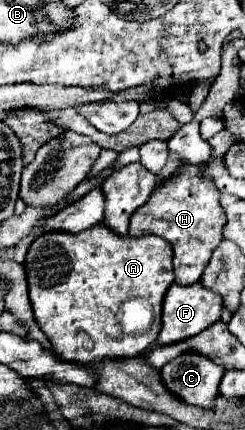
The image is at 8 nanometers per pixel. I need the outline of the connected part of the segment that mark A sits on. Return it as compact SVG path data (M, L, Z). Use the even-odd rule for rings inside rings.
M97 223L95 227L81 231L77 235L71 233L43 233L35 239L35 243L29 247L25 271L29 281L29 299L33 307L33 315L45 337L49 339L55 355L61 361L67 363L99 363L103 357L135 357L147 351L159 331L161 331L161 309L163 309L163 297L167 289L173 283L173 251L171 243L167 239L159 239L157 235L145 235L139 239L119 237L103 223ZM143 297L153 305L153 323L143 333L125 335L121 327L117 327L117 311L123 301Z

